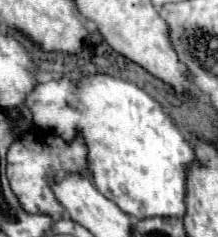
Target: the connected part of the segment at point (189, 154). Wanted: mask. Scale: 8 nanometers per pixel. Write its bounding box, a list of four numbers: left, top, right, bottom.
[25,74,195,218]

